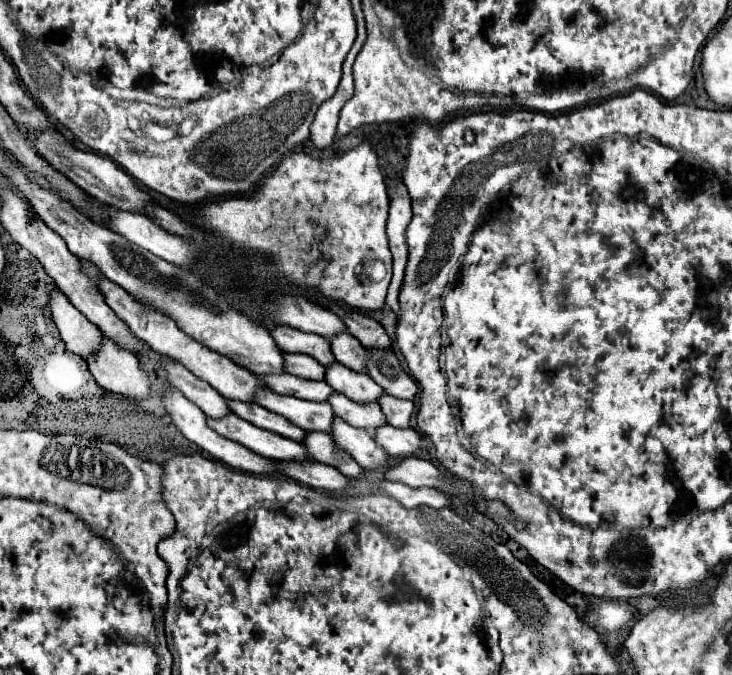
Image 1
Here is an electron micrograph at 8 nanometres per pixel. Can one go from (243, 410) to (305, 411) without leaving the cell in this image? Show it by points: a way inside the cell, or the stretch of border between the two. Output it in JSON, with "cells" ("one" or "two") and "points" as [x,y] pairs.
{"cells":"two","points":[[256,403],[264,406],[271,412],[281,414],[289,422],[299,426],[299,428],[303,428],[307,432]]}

